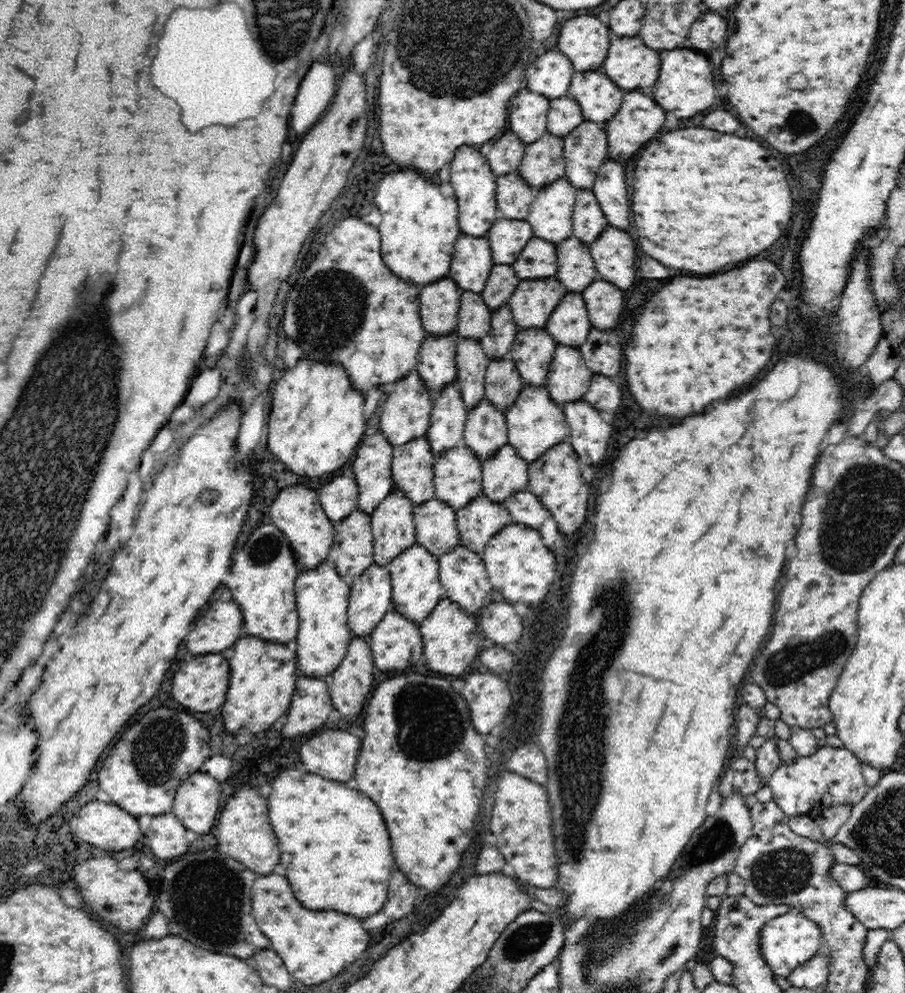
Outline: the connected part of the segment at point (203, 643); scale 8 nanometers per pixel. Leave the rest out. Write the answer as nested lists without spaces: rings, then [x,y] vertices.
[[[230,598],[226,602],[214,601],[208,608],[208,612],[192,627],[192,632],[186,640],[188,652],[196,655],[222,652],[222,650],[236,644],[236,641],[243,634],[243,626],[244,611],[242,611],[242,607],[238,606],[238,602],[234,598]]]

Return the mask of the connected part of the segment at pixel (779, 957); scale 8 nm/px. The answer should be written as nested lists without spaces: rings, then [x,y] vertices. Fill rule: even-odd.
[[[793,911],[782,916],[776,916],[766,922],[758,932],[758,946],[760,956],[771,968],[773,974],[786,976],[794,968],[804,964],[814,955],[820,954],[820,933],[822,930],[812,920]]]

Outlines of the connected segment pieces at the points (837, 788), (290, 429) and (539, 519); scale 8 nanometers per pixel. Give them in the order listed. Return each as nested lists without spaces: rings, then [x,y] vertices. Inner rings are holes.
[[[830,745],[818,747],[806,756],[796,754],[789,761],[781,760],[770,776],[768,788],[772,792],[770,800],[789,820],[800,816],[822,818],[824,811],[837,807],[855,808],[869,790],[862,776],[861,762],[844,747]]]
[[[302,358],[294,368],[287,368],[273,389],[273,395],[270,396],[270,426],[266,428],[266,448],[270,448],[287,468],[301,475],[306,474],[314,480],[346,469],[346,462],[350,460],[354,450],[359,448],[366,432],[367,420],[364,412],[365,392],[354,387],[342,364],[314,362],[310,358]]]
[[[531,490],[518,491],[503,500],[514,522],[538,529],[546,518],[550,518],[550,510]]]

